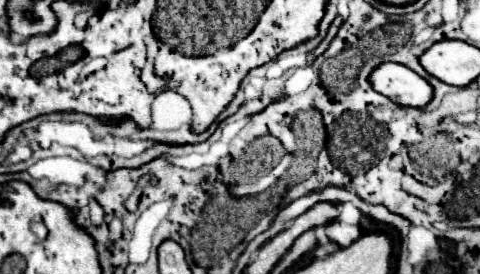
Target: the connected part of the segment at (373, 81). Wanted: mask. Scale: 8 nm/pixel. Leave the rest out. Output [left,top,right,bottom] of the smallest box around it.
[368,63,432,107]

